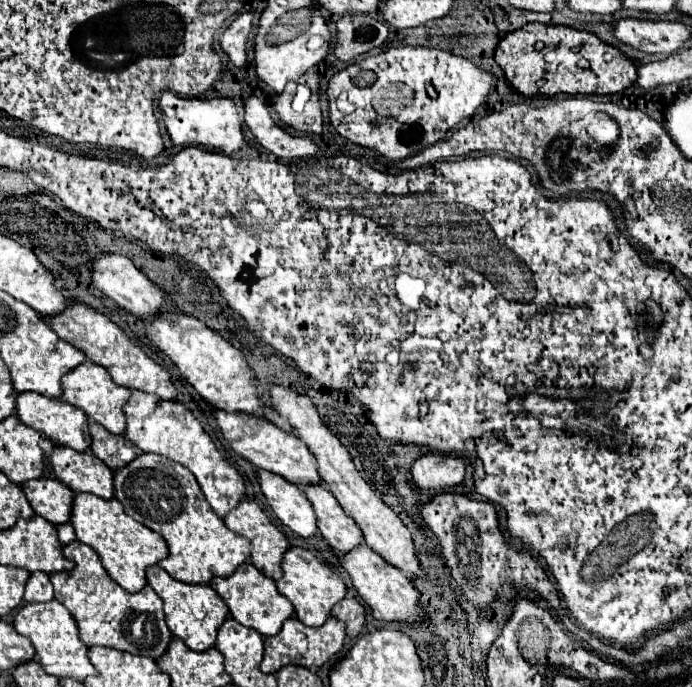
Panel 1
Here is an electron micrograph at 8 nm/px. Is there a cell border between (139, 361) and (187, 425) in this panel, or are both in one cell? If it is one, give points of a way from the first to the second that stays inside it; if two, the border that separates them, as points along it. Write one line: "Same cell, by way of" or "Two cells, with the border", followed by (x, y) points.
Two cells, with the border (133, 391), (139, 390), (142, 392), (154, 393), (157, 394), (160, 398), (172, 402), (178, 400)

